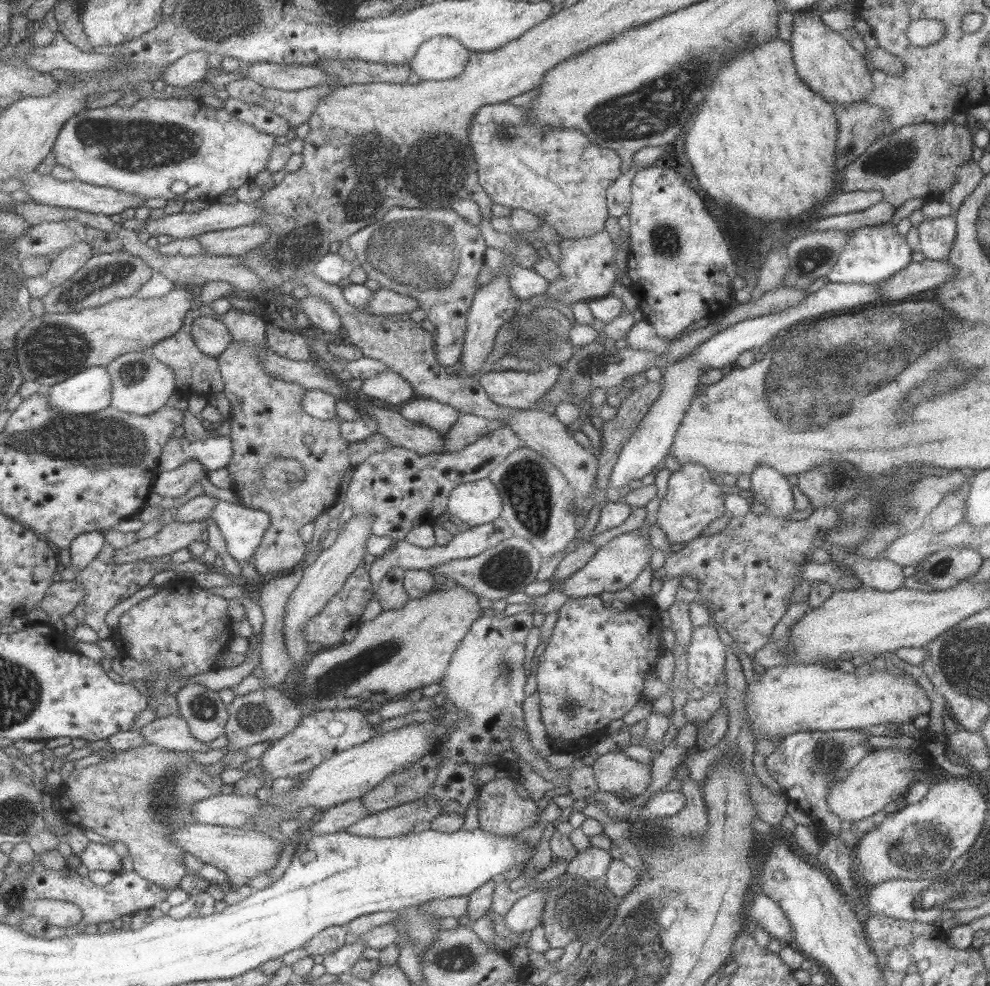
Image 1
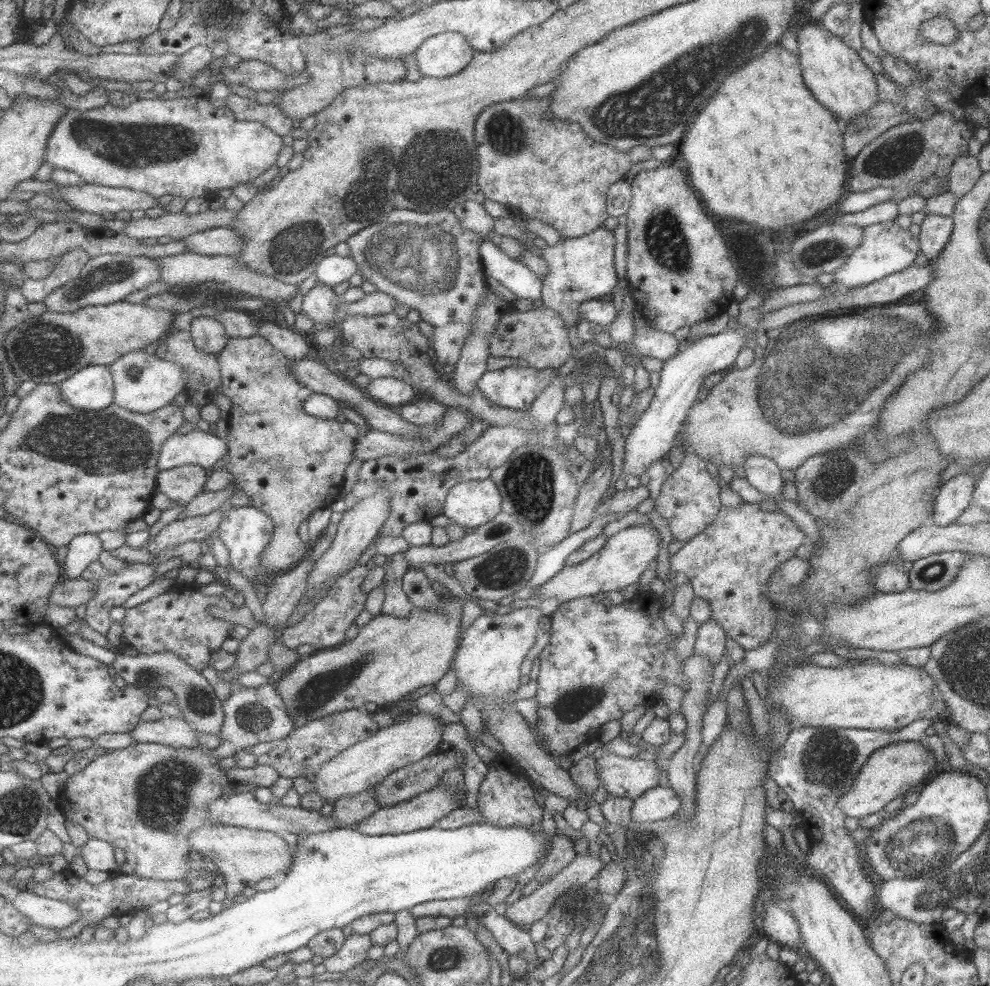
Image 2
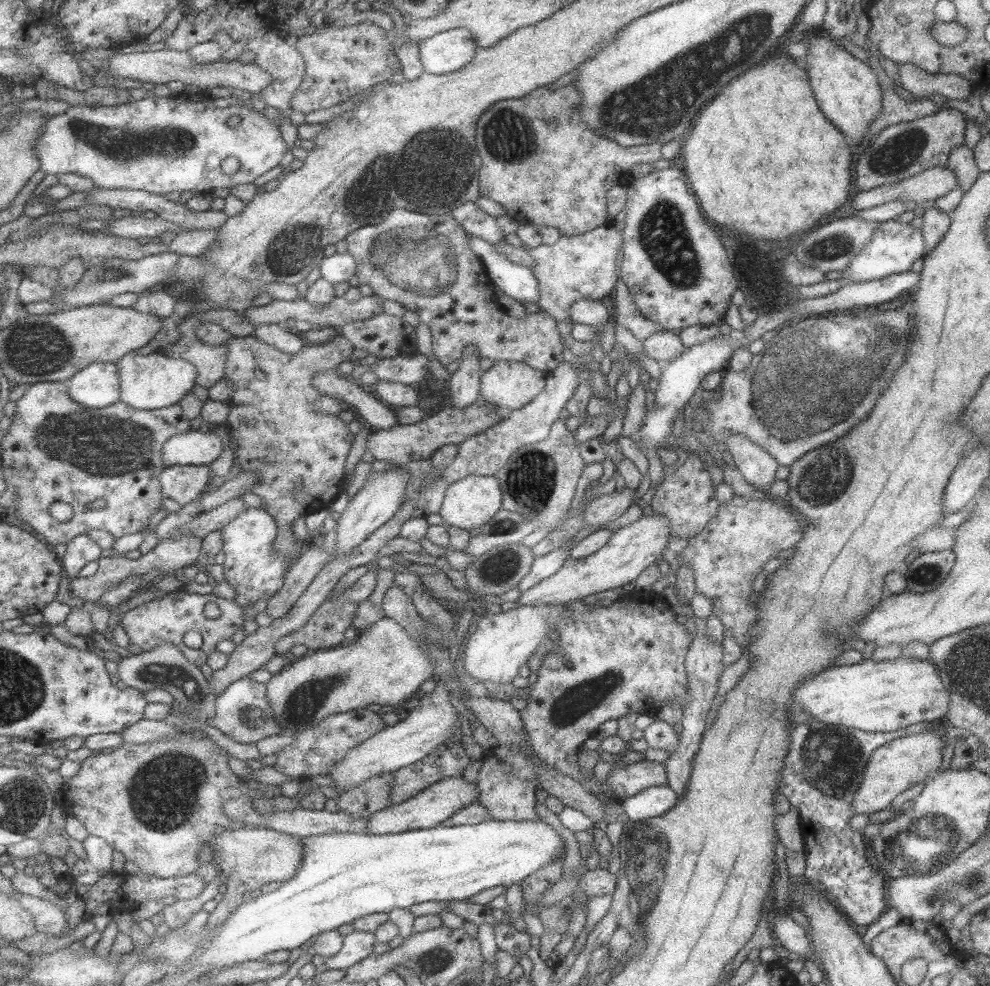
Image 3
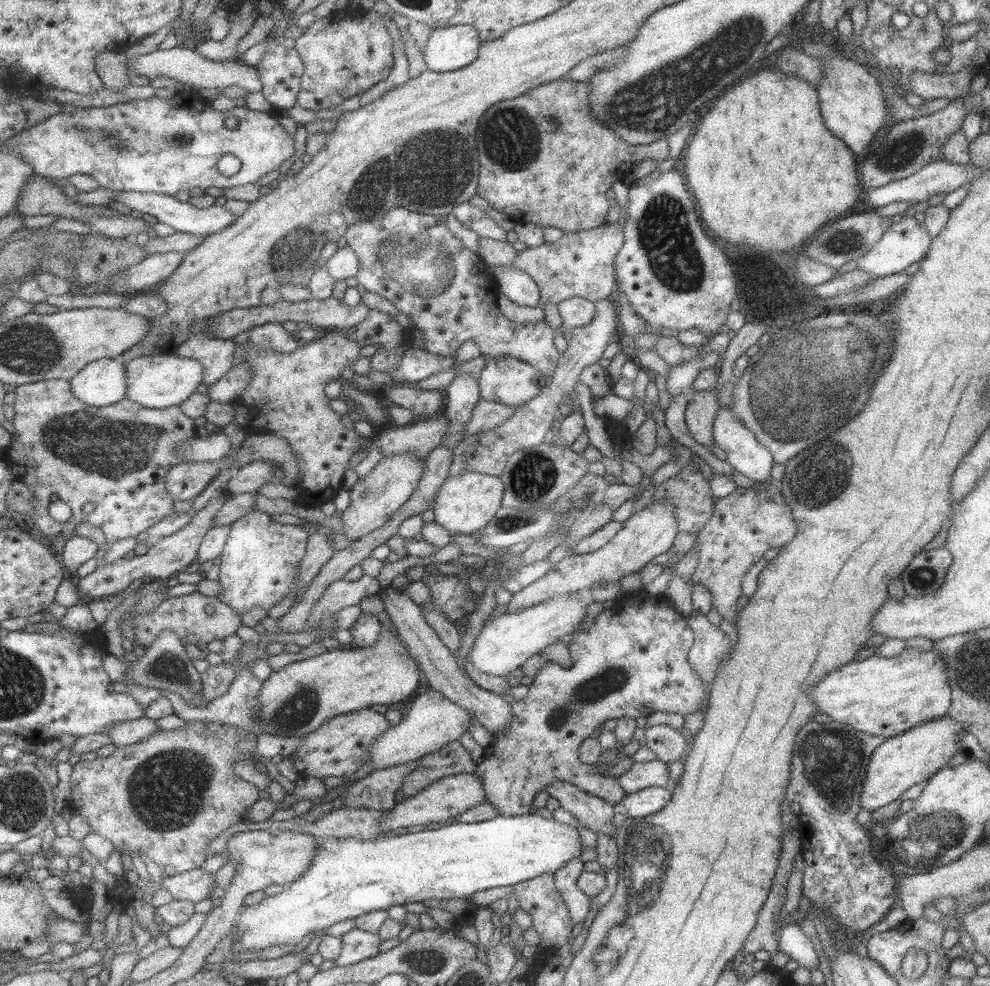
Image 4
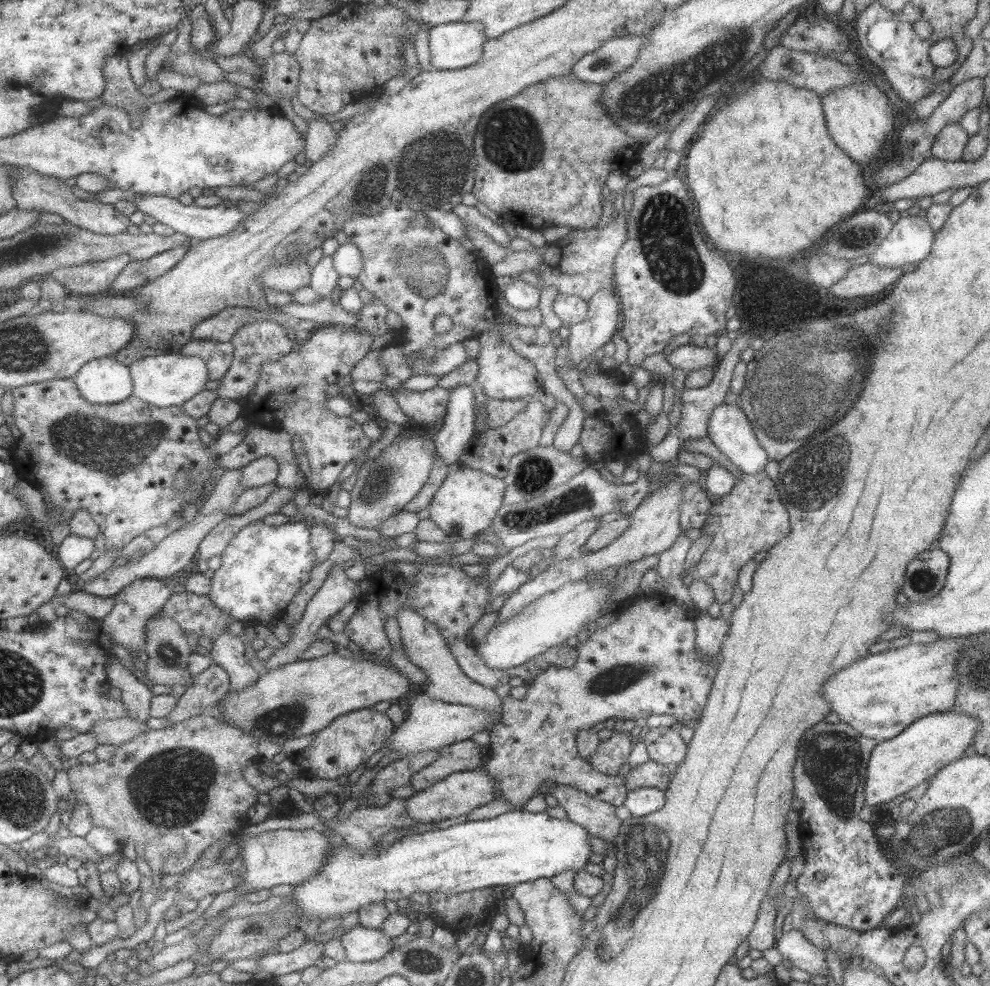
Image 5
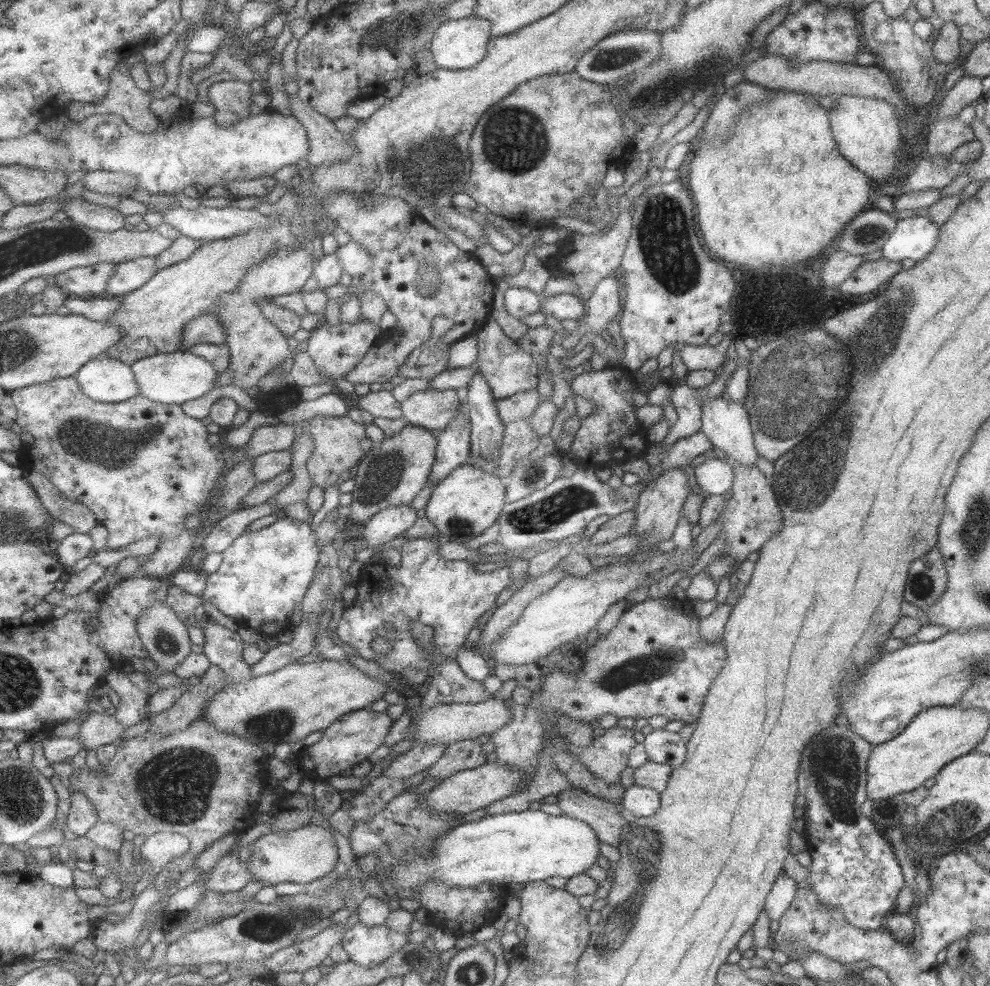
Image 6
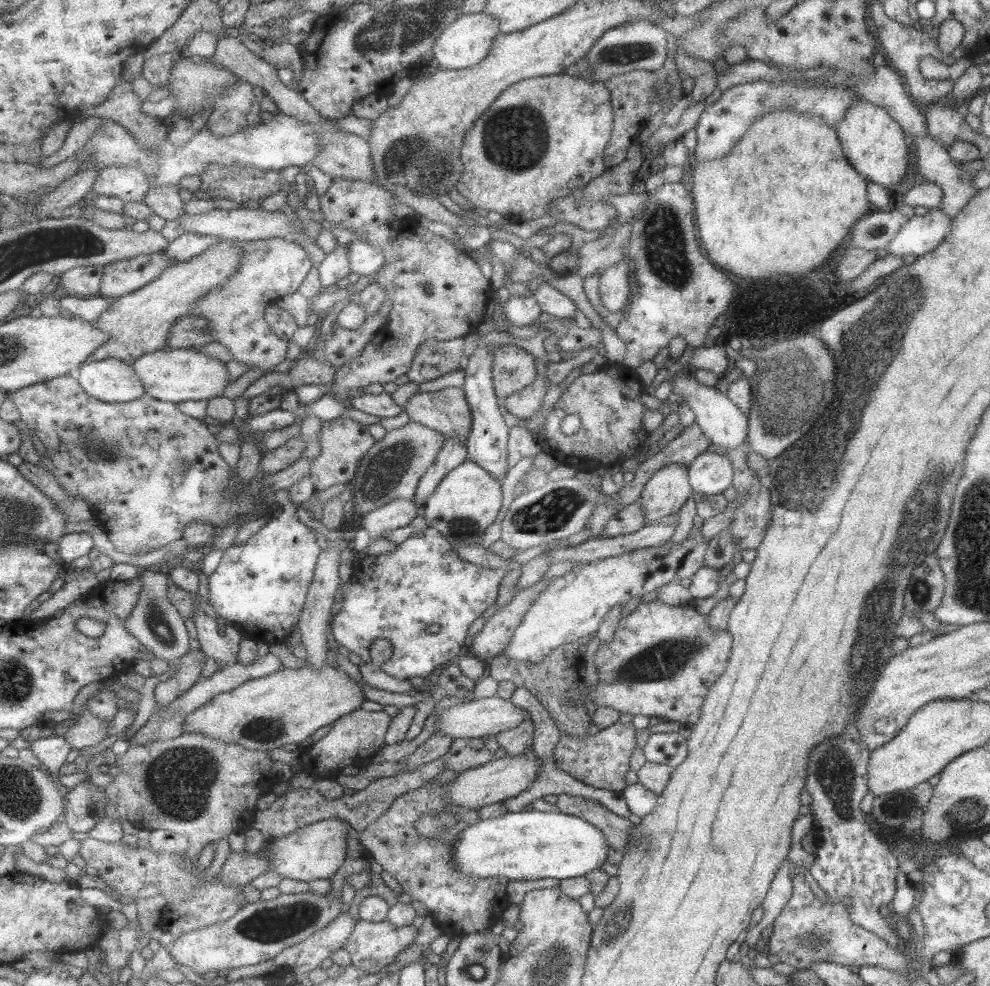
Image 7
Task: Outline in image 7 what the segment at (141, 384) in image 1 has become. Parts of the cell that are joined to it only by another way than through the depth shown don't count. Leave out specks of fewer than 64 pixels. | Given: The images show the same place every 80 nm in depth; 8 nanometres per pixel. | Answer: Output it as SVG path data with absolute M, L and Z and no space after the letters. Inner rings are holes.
M165 347L139 357L134 367L146 386L146 393L165 402L212 399L224 394L231 383L225 361L203 354L195 348Z

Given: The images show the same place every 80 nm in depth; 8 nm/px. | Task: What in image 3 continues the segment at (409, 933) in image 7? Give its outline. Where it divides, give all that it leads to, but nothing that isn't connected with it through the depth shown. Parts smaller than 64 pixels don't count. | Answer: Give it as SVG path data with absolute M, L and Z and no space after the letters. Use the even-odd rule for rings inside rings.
M349 932L343 936L342 948L335 955L324 960L324 964L329 970L348 968L372 953L375 944L373 933Z

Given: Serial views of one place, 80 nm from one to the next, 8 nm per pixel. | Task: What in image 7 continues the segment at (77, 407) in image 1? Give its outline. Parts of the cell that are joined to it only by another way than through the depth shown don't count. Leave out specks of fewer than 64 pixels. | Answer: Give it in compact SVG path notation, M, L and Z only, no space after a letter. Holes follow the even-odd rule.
M118 358L87 360L76 375L81 386L103 402L131 402L146 393L146 386L134 365Z

